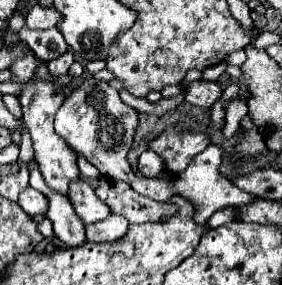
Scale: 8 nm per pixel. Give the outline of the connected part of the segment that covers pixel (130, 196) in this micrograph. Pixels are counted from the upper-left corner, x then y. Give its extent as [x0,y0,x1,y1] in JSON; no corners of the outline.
[95,176,177,224]

